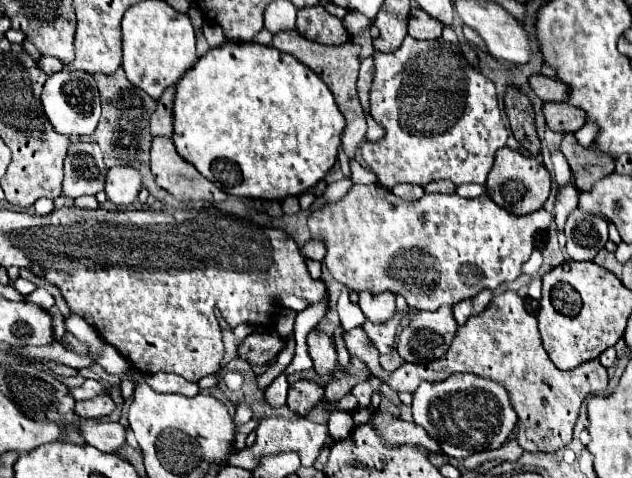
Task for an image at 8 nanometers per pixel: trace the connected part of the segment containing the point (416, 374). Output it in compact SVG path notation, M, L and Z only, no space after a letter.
M505 291L493 297L491 305L475 315L459 327L449 351L445 357L431 363L403 363L393 373L385 371L377 361L377 349L367 341L367 335L361 327L351 331L343 331L343 341L351 357L361 359L367 369L387 383L395 393L415 393L419 383L423 381L443 381L447 375L457 371L471 371L483 377L491 377L503 381L507 391L511 393L511 403L519 413L517 425L517 443L525 451L543 451L551 453L567 445L573 437L573 427L579 417L579 407L589 395L603 395L609 387L607 369L597 361L587 361L571 371L561 371L553 365L551 357L543 349L543 341L539 335L537 319L527 313L523 307L523 299L515 291Z

